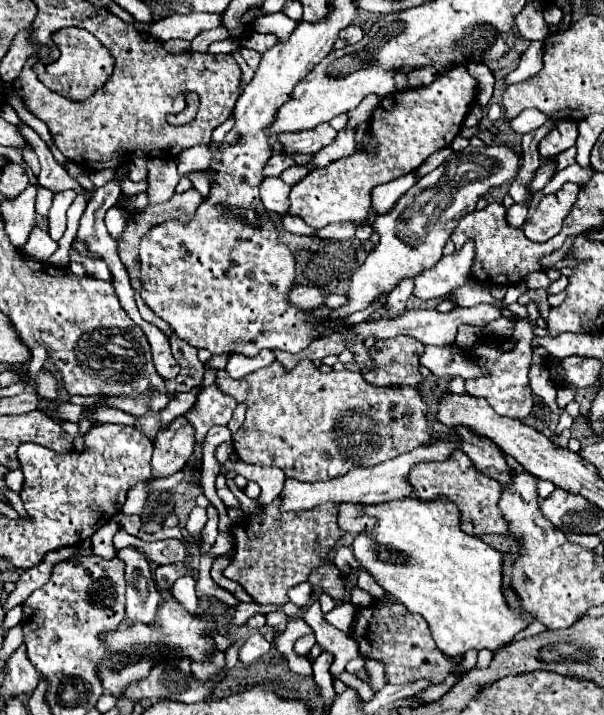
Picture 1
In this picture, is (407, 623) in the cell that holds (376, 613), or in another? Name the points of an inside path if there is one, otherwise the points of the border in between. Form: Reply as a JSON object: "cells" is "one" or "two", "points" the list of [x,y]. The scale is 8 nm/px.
{"cells":"one","points":[[391,622]]}

